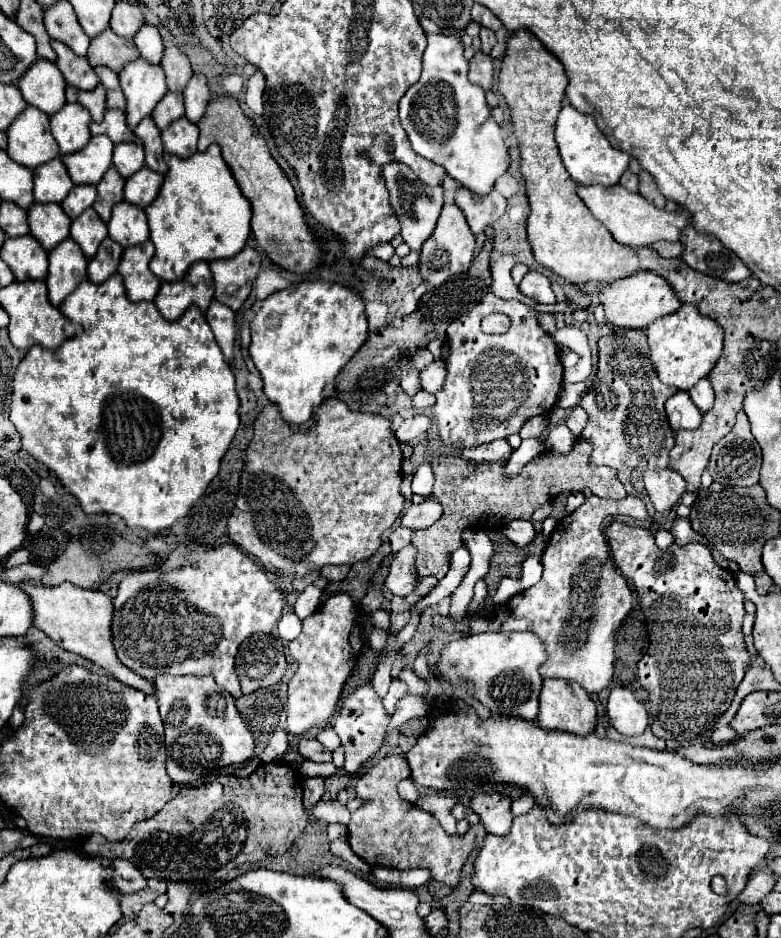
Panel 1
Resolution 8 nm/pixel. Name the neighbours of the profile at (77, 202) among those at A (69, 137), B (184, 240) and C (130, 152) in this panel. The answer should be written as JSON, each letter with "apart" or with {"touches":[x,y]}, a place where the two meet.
{"A":"apart","B":"apart","C":"apart"}

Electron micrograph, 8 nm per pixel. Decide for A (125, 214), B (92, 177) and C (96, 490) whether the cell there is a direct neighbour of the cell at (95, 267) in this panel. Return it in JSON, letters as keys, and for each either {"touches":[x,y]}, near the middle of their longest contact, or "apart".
{"A":{"touches":[116,241]},"B":"apart","C":{"touches":[103,281]}}

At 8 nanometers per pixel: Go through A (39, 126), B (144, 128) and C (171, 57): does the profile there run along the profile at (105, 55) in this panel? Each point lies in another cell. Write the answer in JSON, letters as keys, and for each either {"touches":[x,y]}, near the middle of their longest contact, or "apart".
{"A":"apart","B":"apart","C":"apart"}

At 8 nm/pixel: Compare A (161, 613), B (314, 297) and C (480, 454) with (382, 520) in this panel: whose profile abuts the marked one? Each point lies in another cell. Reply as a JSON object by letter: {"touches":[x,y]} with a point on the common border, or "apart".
{"A":{"touches":[249,555]},"B":{"touches":[283,418]},"C":"apart"}

